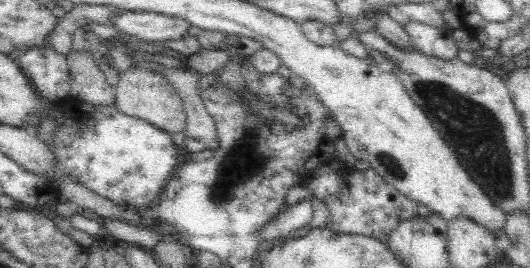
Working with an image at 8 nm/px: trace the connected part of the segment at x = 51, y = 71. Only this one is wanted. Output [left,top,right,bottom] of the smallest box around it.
[16,47,70,103]

